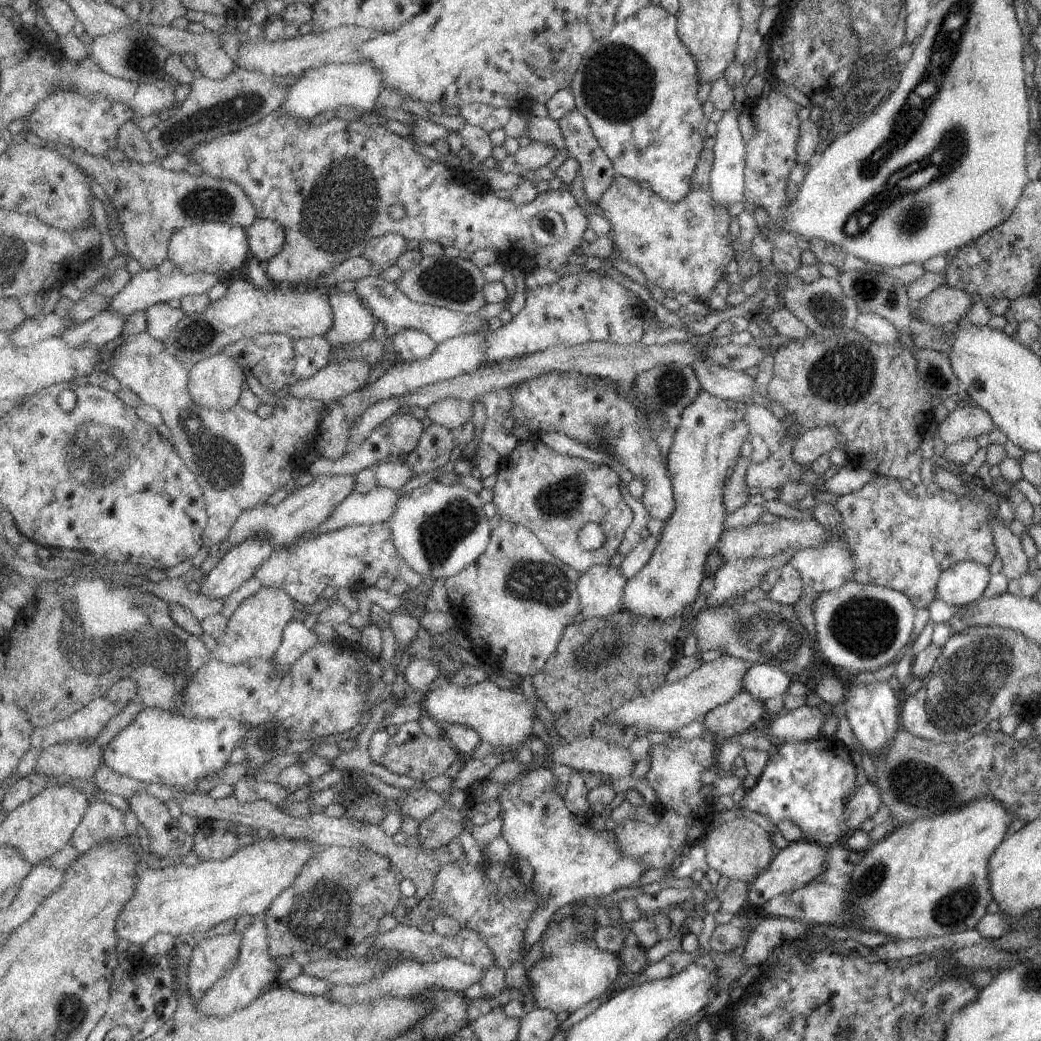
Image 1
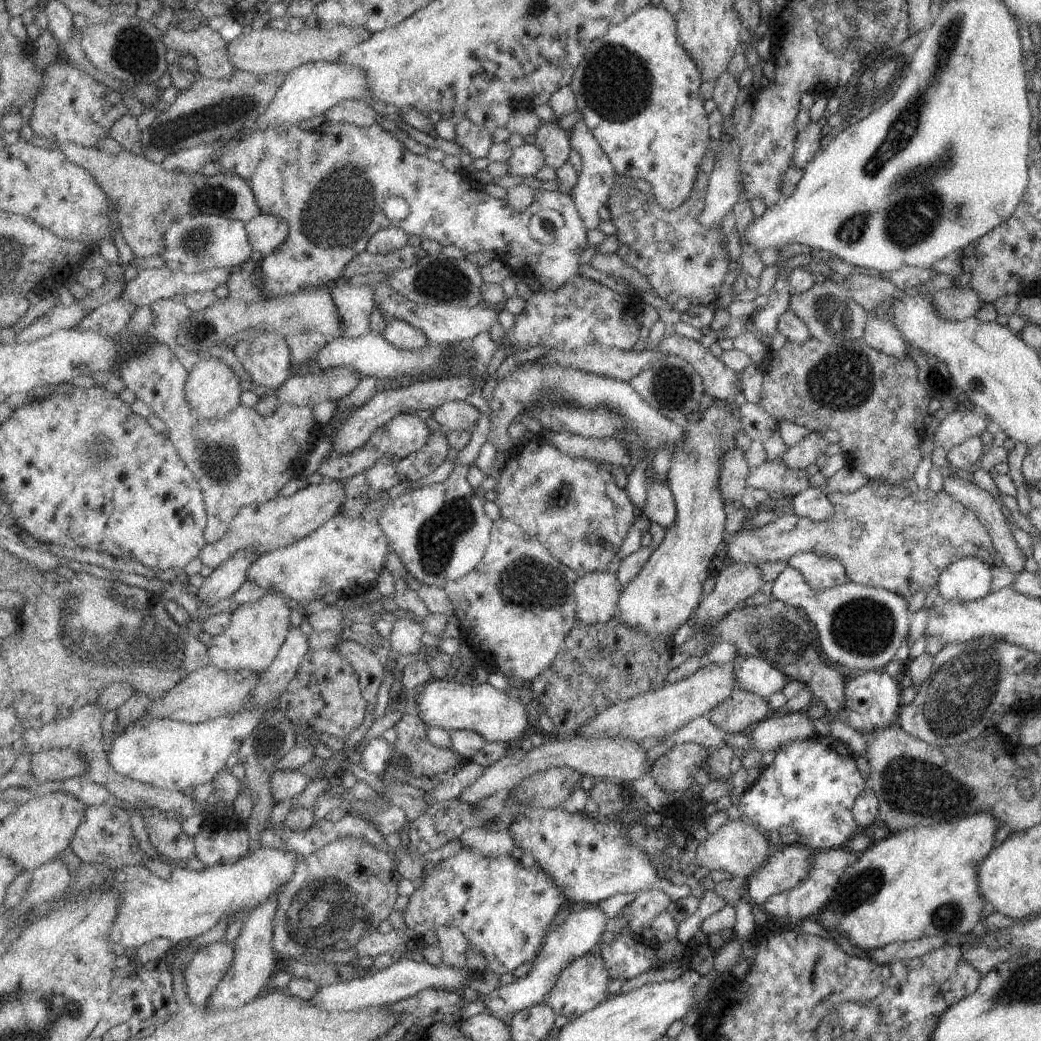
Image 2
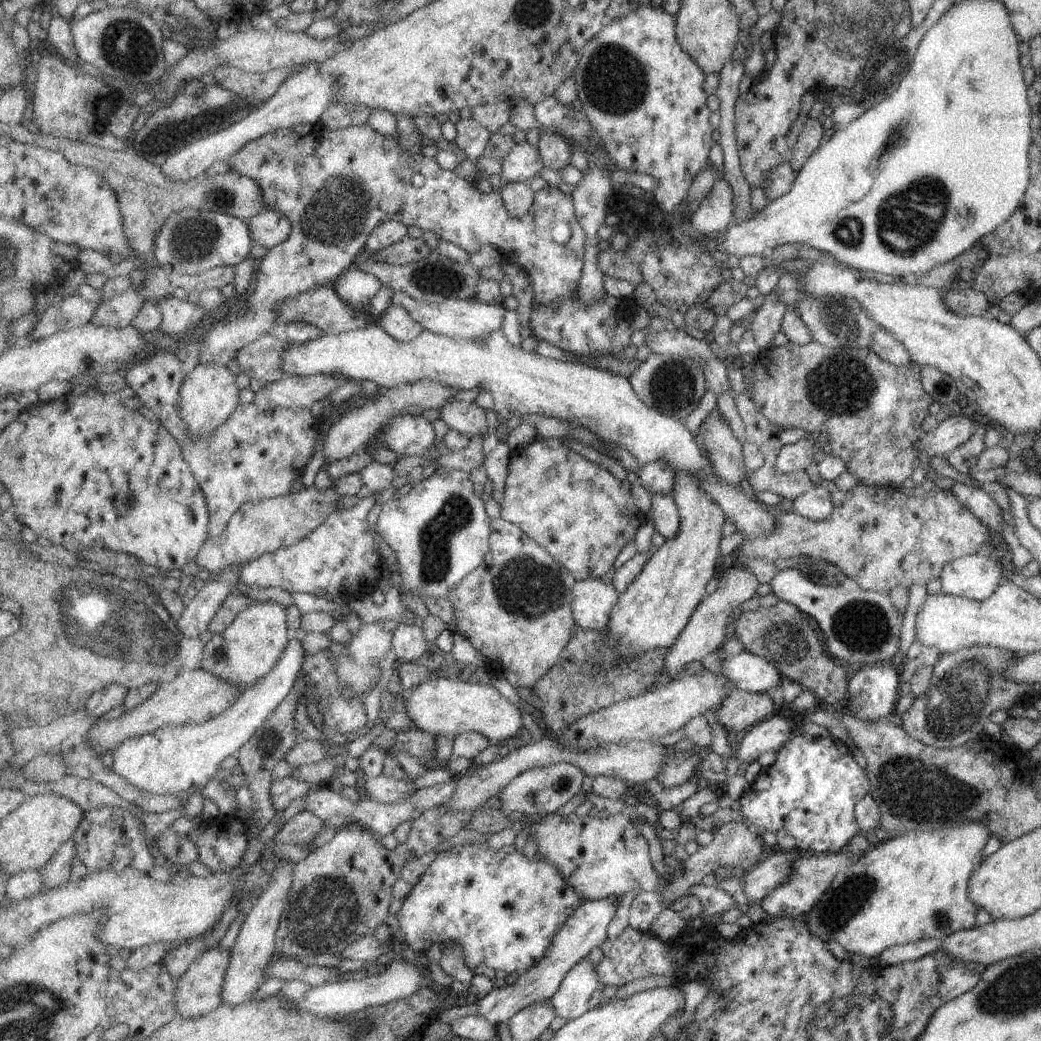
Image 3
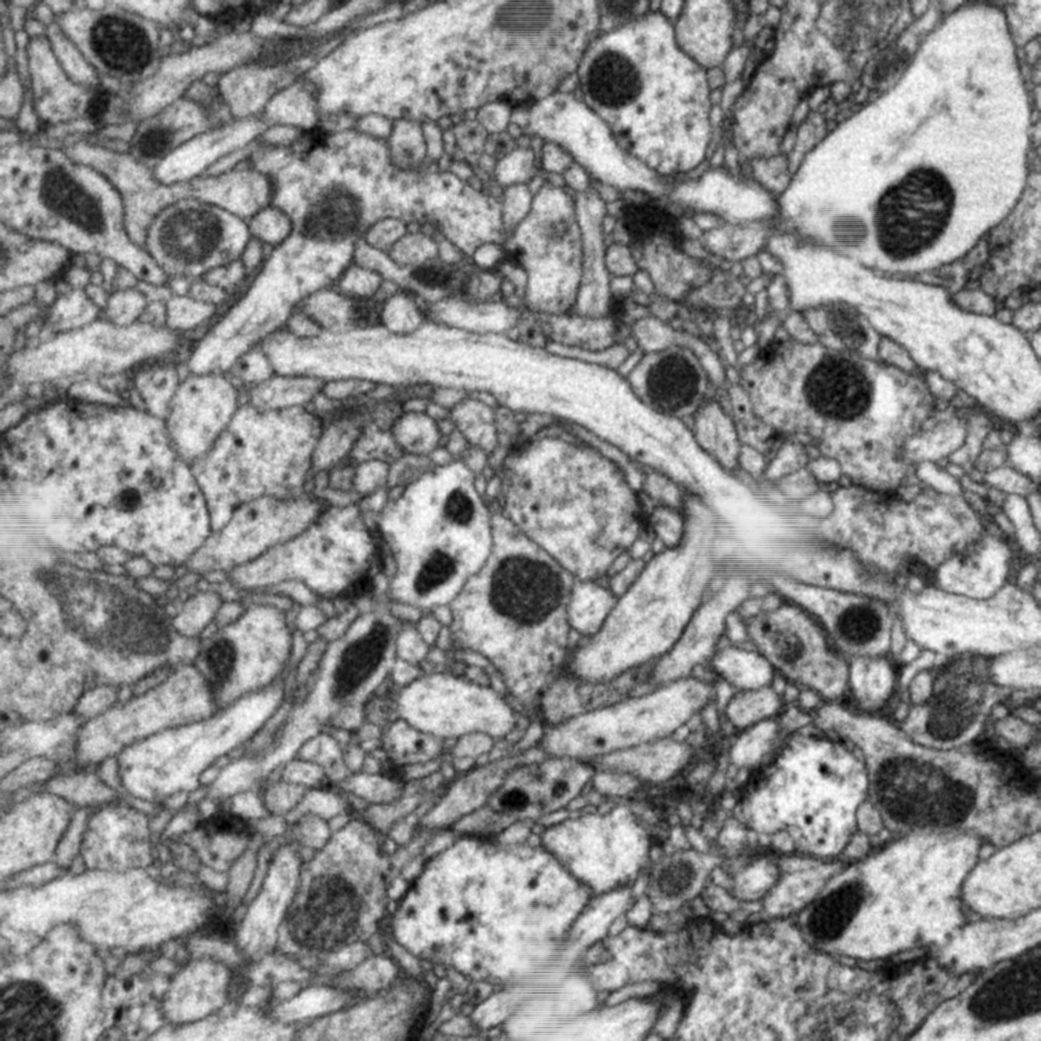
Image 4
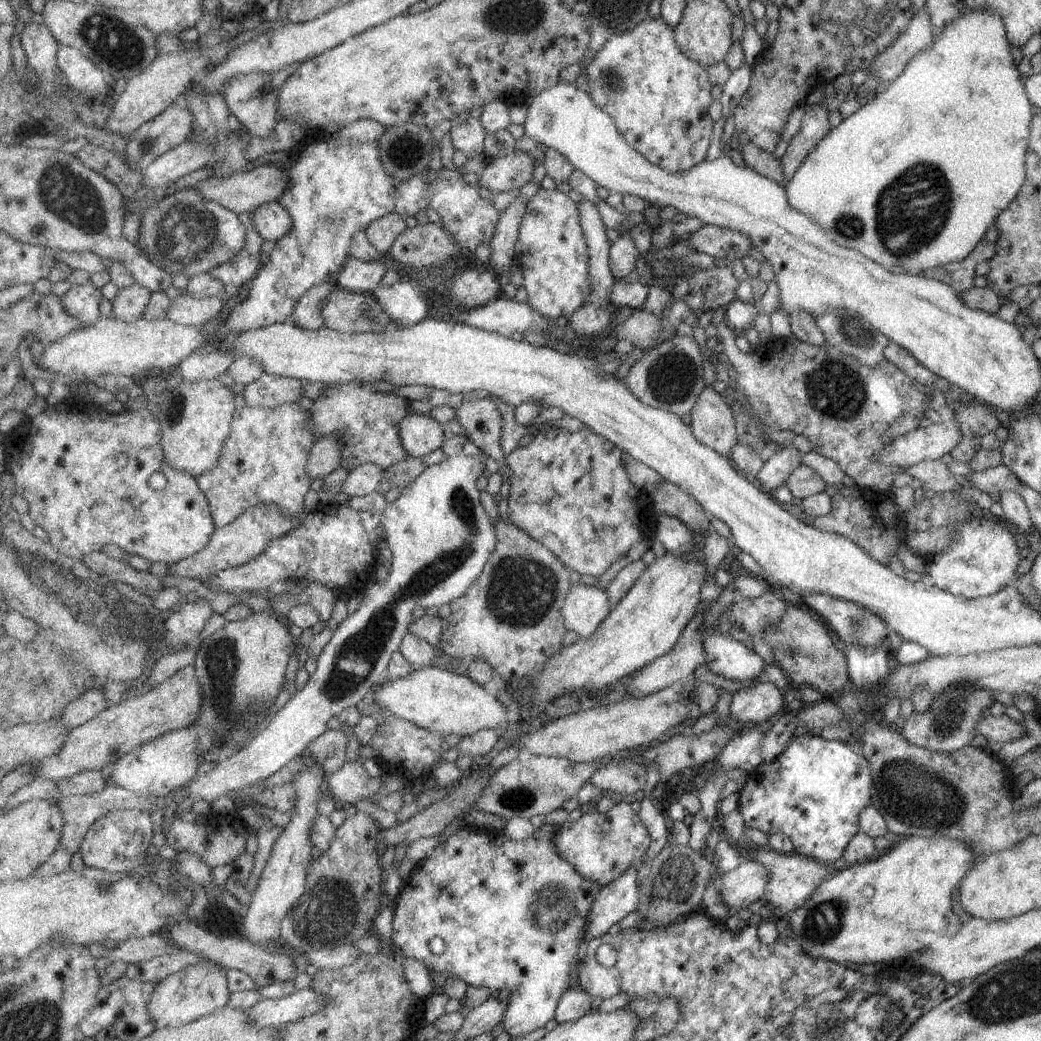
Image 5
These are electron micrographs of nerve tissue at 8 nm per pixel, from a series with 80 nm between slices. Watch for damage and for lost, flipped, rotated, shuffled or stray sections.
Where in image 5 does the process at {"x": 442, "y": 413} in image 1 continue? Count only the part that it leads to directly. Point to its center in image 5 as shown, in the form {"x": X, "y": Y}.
{"x": 483, "y": 420}

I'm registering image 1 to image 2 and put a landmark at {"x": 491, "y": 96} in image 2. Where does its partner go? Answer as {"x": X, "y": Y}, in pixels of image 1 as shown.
{"x": 491, "y": 96}

